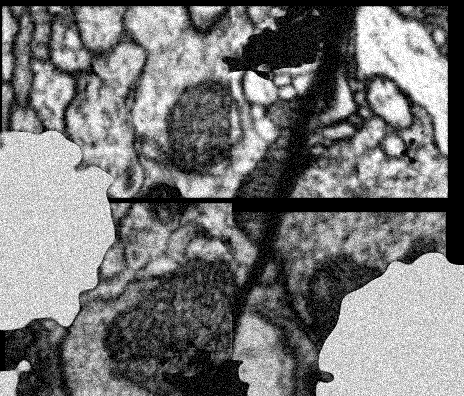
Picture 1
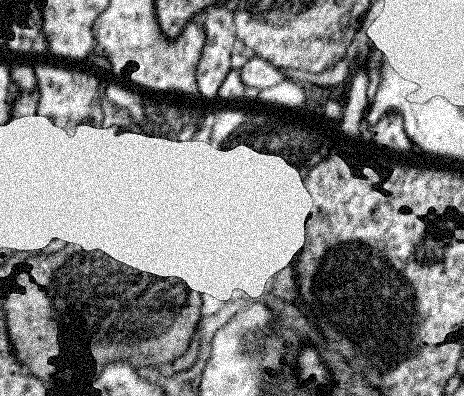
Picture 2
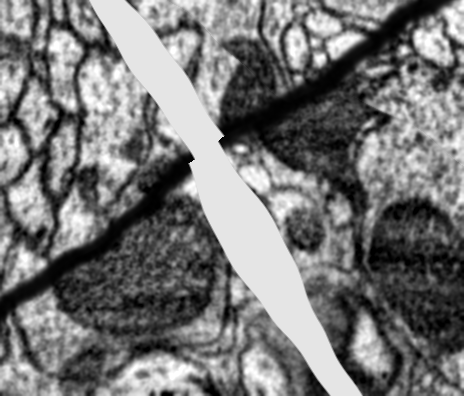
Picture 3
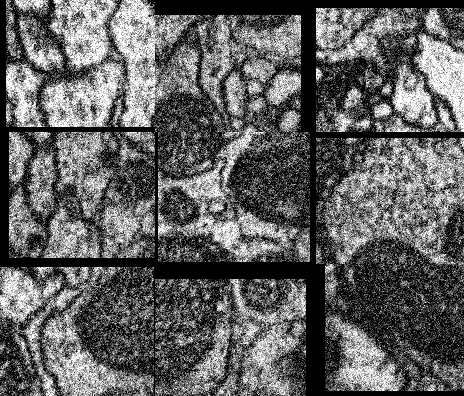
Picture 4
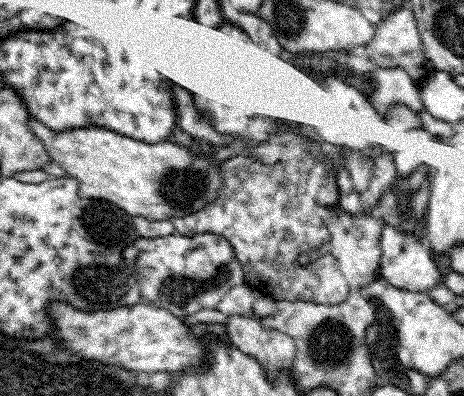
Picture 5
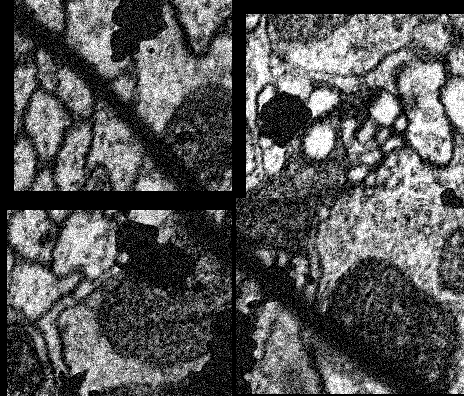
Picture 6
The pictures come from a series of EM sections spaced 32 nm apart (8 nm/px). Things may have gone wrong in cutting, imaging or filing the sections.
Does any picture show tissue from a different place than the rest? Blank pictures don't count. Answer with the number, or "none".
5

